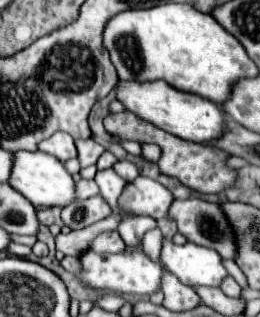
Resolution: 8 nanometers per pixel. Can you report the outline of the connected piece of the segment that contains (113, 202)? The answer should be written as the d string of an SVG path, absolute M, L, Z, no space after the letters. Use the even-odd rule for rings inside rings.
M108 168L108 170L98 170L94 180L96 180L98 188L100 188L100 194L102 194L102 196L106 198L106 202L112 206L114 214L126 214L126 212L122 212L122 210L118 208L118 196L122 194L126 182L124 182L112 168Z

